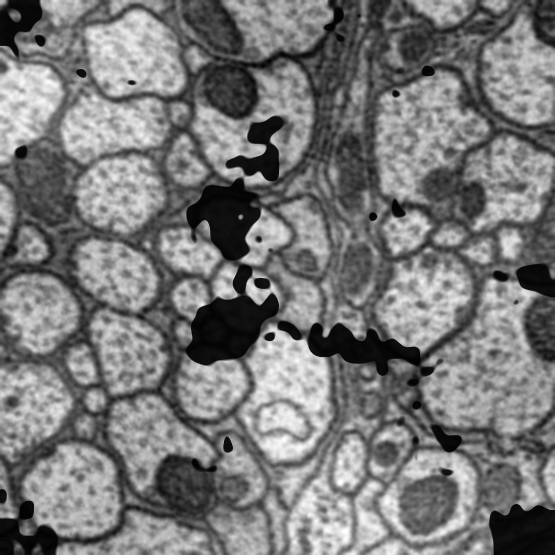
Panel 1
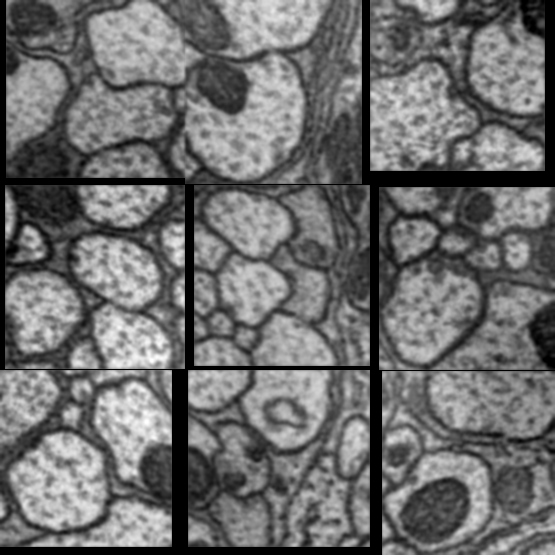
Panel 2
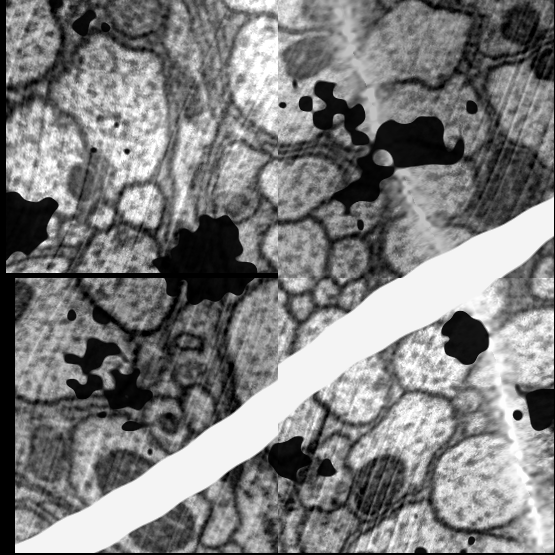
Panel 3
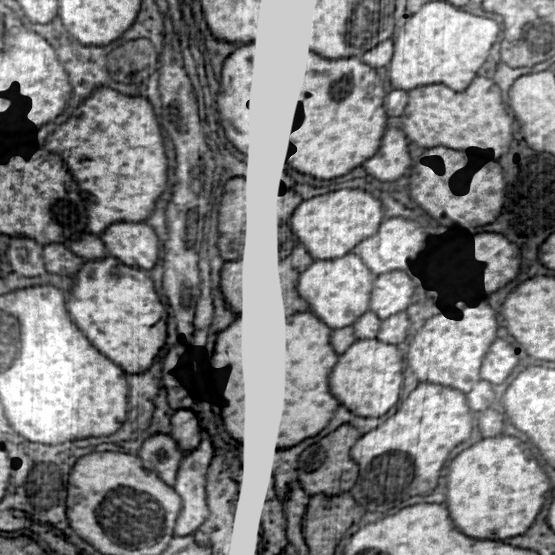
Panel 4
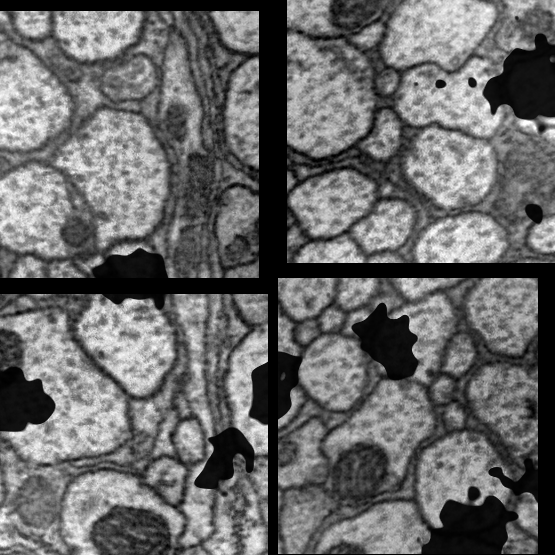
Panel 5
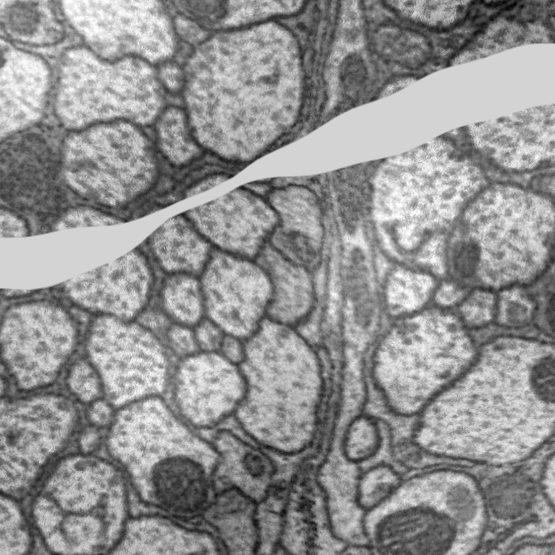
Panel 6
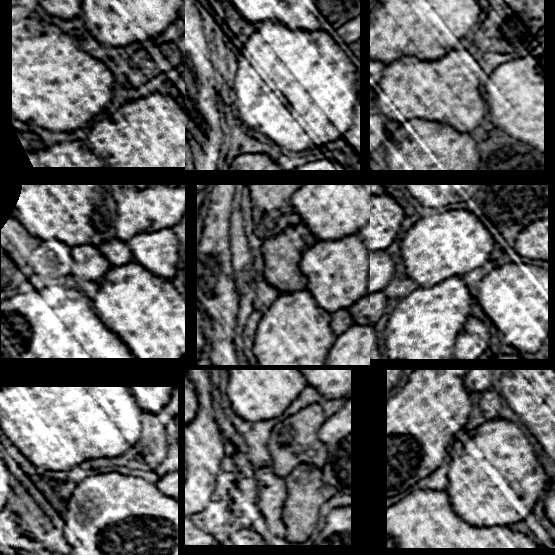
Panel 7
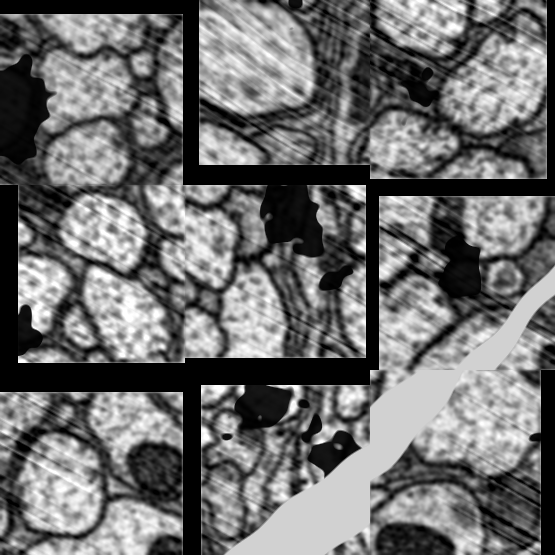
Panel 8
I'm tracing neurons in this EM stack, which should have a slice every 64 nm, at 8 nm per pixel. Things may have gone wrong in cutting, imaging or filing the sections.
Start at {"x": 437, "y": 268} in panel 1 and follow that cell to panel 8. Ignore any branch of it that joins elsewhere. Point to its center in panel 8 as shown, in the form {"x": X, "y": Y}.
{"x": 392, "y": 331}

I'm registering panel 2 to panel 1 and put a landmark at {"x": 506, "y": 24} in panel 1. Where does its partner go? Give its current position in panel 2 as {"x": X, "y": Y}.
{"x": 496, "y": 10}

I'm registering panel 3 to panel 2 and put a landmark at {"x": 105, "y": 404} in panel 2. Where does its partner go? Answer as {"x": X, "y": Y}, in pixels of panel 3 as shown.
{"x": 441, "y": 417}

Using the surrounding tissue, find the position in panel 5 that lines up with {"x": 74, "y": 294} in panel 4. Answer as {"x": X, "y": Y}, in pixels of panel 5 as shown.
{"x": 80, "y": 312}

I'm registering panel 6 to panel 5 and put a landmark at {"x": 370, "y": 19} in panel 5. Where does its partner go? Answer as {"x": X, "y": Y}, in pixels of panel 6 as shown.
{"x": 188, "y": 16}

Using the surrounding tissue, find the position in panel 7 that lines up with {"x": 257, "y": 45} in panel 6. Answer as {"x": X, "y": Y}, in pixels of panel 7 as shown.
{"x": 281, "y": 51}

